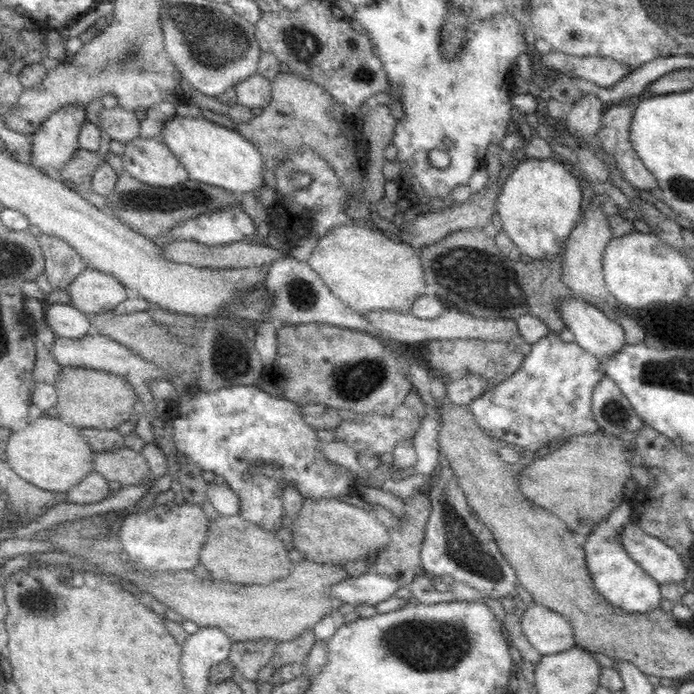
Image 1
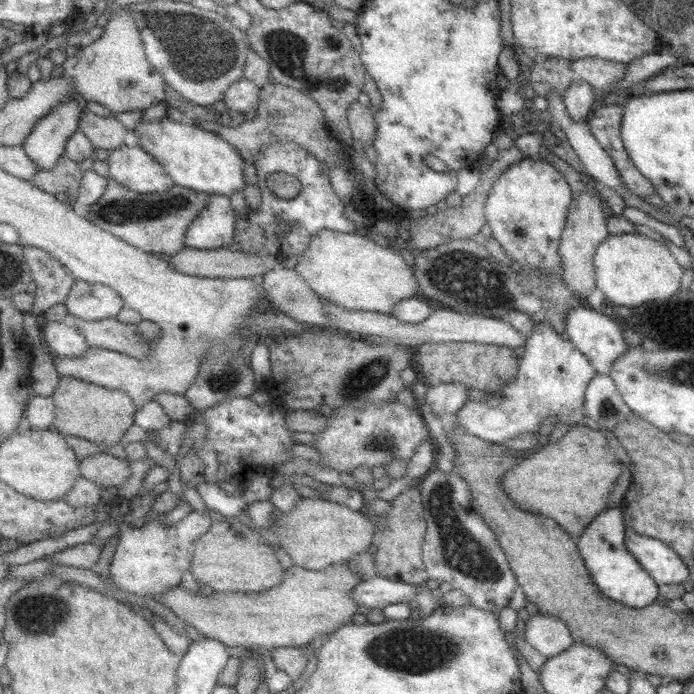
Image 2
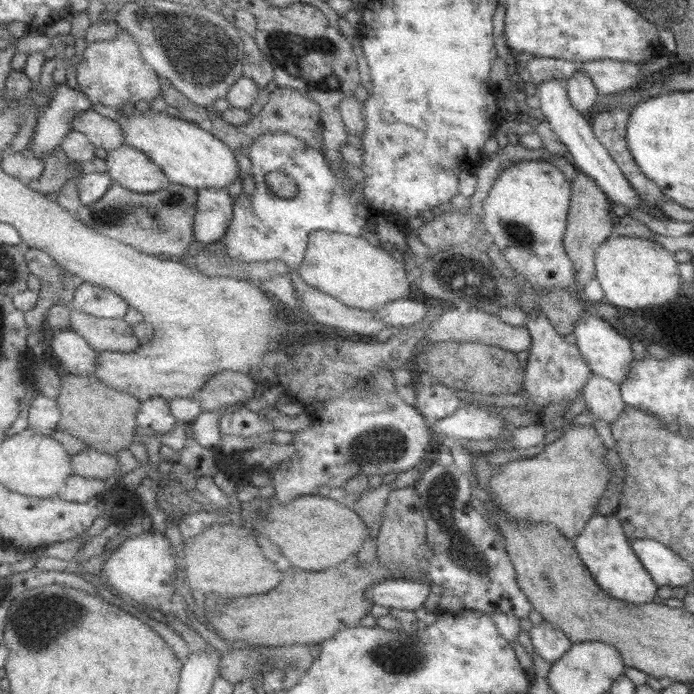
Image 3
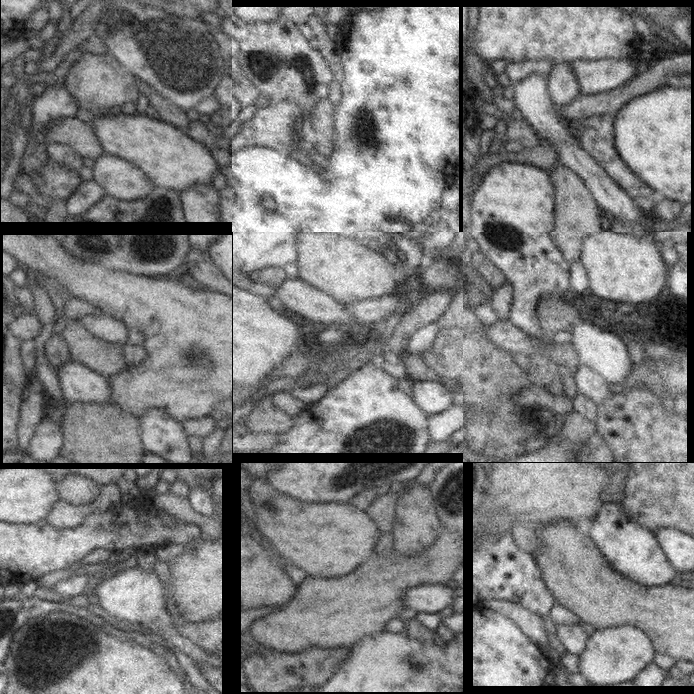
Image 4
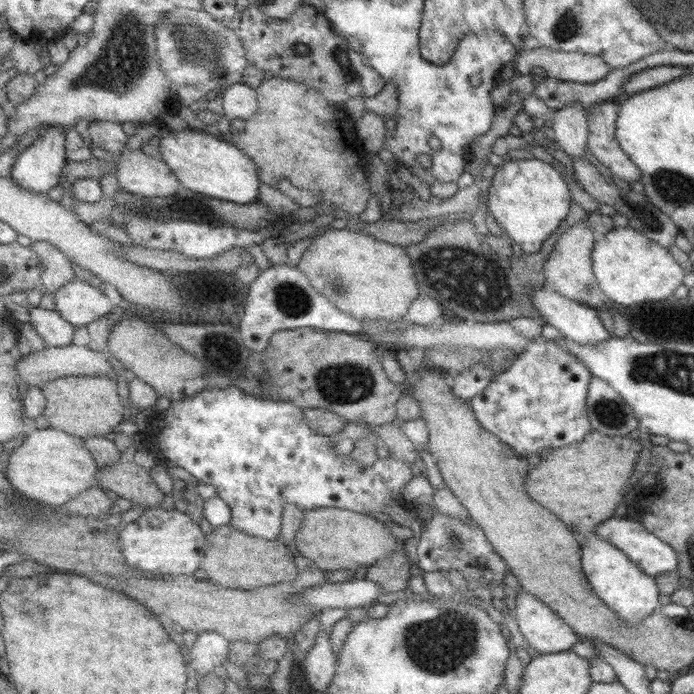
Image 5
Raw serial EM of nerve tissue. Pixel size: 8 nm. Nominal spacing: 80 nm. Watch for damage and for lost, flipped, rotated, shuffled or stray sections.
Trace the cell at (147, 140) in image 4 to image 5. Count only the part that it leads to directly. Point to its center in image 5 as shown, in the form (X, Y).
(207, 164)

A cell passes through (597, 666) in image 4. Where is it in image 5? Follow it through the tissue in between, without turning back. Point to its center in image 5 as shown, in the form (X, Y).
(553, 682)

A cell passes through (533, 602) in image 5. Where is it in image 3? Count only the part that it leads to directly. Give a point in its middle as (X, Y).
(548, 643)

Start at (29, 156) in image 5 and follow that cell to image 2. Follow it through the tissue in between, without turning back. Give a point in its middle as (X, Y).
(49, 142)

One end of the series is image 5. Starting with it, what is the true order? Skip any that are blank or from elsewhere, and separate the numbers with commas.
5, 1, 2, 3, 4

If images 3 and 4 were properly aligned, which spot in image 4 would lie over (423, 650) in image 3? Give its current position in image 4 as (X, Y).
(444, 650)

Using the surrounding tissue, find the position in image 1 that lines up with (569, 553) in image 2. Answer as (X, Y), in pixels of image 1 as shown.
(572, 554)

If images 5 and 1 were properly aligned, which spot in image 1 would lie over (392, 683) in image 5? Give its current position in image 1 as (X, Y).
(392, 680)

